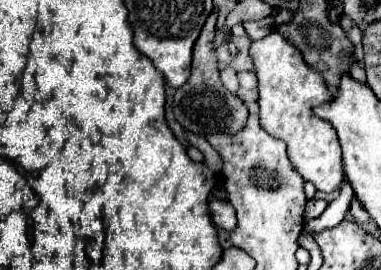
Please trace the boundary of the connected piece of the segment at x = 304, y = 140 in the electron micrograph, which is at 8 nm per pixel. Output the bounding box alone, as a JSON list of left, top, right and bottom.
[251,31,345,193]

